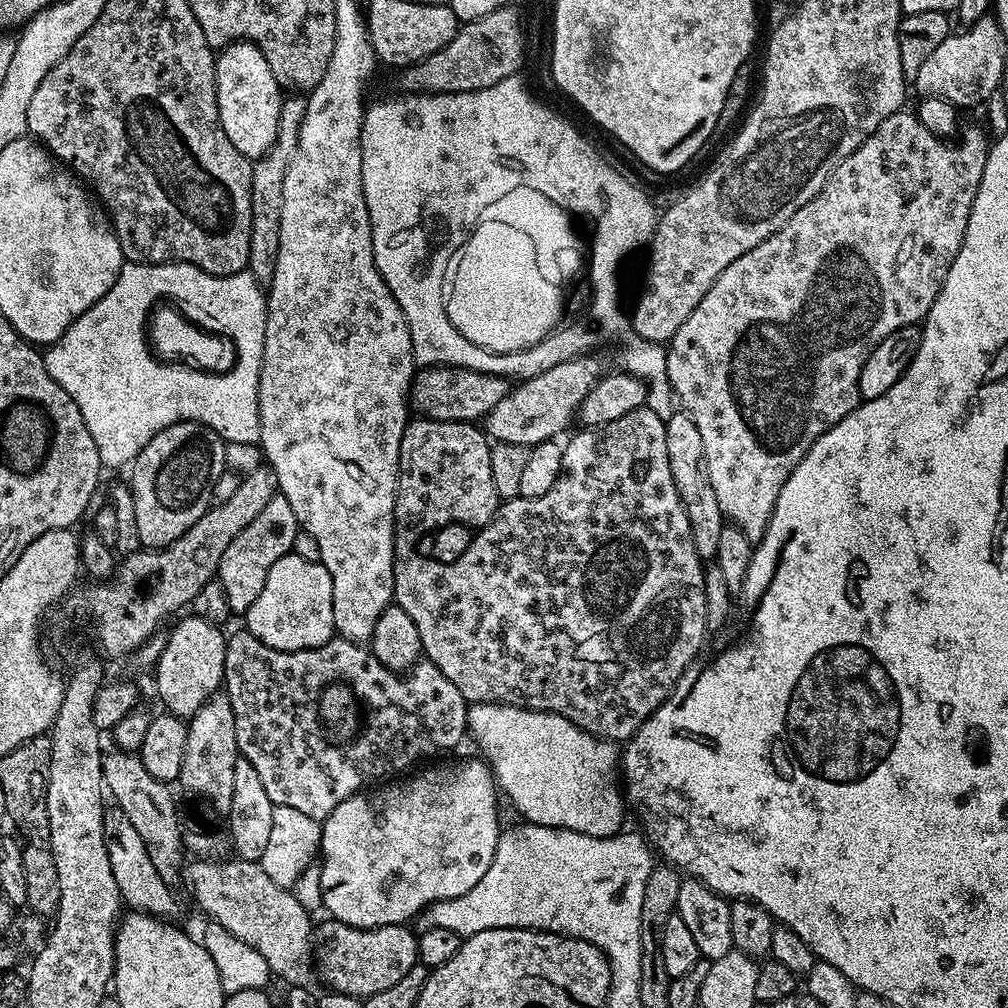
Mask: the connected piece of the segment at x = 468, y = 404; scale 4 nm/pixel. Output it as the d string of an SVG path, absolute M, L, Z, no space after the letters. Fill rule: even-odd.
M428 366L415 373L410 387L410 404L421 417L429 420L462 420L476 422L487 415L508 392L510 384L505 377L491 372L471 372L469 368Z

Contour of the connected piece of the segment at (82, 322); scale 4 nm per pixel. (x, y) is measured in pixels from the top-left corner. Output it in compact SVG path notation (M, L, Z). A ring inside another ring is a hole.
M128 262L121 268L114 286L110 286L107 294L80 315L45 351L48 353L43 353L44 369L50 378L54 378L54 382L58 382L58 386L62 386L62 390L66 390L66 394L70 394L74 406L78 406L82 422L86 422L86 430L90 430L90 438L94 438L100 463L105 469L131 465L146 442L154 438L154 434L185 422L209 428L229 445L256 446L260 443L258 382L267 317L265 289L250 271L215 276L193 264ZM160 292L172 292L176 300L186 302L189 314L196 316L196 320L204 320L208 328L224 328L224 332L232 332L232 336L236 336L236 344L240 344L240 368L236 368L232 376L224 376L224 380L208 380L204 376L195 376L193 372L180 372L180 368L156 368L156 364L144 356L144 344L140 344L140 320L144 320L144 308L148 308L148 300L152 300L152 296L160 296Z

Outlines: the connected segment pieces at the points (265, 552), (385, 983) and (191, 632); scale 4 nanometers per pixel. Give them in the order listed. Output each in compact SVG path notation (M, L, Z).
M277 495L266 502L266 510L226 546L226 554L222 554L222 562L218 569L218 583L224 592L229 613L247 614L250 606L254 606L254 598L262 594L262 586L266 586L266 574L270 574L270 566L278 562L278 558L292 552L292 543L296 537L298 525L294 510L290 510L290 502Z
M329 919L314 932L314 972L320 975L325 989L347 996L367 998L394 986L411 968L417 967L416 936L403 924L381 928L353 928Z
M188 614L188 617L185 620L180 620L176 624L176 629L173 630L169 636L166 636L164 640L164 649L162 650L162 654L159 658L156 659L154 665L154 671L156 671L156 692L160 695L160 700L165 704L167 711L171 713L171 715L179 716L181 718L191 718L194 713L206 703L207 700L211 698L211 696L217 695L221 691L223 682L224 682L224 659L226 658L226 650L224 649L226 643L225 633L220 633L221 629L217 627L215 624L211 624L208 621L204 621L202 617L195 616L193 614Z

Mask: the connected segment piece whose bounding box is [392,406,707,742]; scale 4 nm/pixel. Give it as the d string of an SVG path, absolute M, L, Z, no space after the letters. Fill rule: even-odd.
M641 406L630 410L626 414L622 414L622 418L618 418L614 422L609 424L601 424L598 428L591 430L583 430L576 437L573 438L569 444L563 445L564 453L562 454L562 470L560 471L560 477L554 482L554 486L550 486L550 490L546 490L546 494L542 494L538 498L533 500L527 500L526 497L519 495L514 497L512 500L505 500L497 507L496 516L488 525L482 529L479 529L473 535L470 546L466 546L466 554L462 554L462 558L458 558L454 562L449 564L443 564L437 560L432 559L431 555L425 554L423 551L418 551L416 555L412 556L412 552L417 548L417 545L413 545L411 548L404 548L404 544L400 544L400 564L392 564L392 588L400 588L400 599L394 602L394 604L400 607L410 616L412 622L418 630L418 636L421 638L420 648L422 649L423 655L431 662L434 667L438 670L442 670L442 674L446 674L446 678L450 678L450 682L454 682L454 686L460 691L461 696L464 697L465 701L468 702L503 702L506 704L515 704L517 706L527 706L529 708L535 708L542 712L557 712L559 716L564 716L568 720L578 725L583 732L590 732L594 736L601 737L605 740L613 742L624 742L629 738L636 735L637 730L643 726L645 720L652 715L653 712L660 709L661 704L668 699L672 694L673 688L676 683L681 680L685 675L684 671L692 664L692 659L700 652L700 647L704 644L704 636L706 636L706 594L704 593L704 571L702 567L702 561L699 555L697 555L692 545L692 532L688 529L688 515L684 513L684 505L680 503L680 495L676 493L676 487L674 486L674 480L670 474L670 460L666 454L666 422L662 418L658 418L658 414L654 414L654 410L650 410L646 406ZM476 552L482 552L482 554L494 554L498 552L500 556L482 556L482 566L480 570L476 570ZM504 554L510 554L510 560L506 562L504 560ZM492 560L498 560L498 572L488 572L488 566ZM518 560L524 560L524 564L528 562L528 570L530 570L530 584L512 584L512 588L502 588L502 582L506 582L508 578L518 578L520 582L520 574L512 574L510 570L512 568L520 568L524 564L514 564ZM468 608L484 608L480 612L480 616L475 616L474 613L468 612Z

